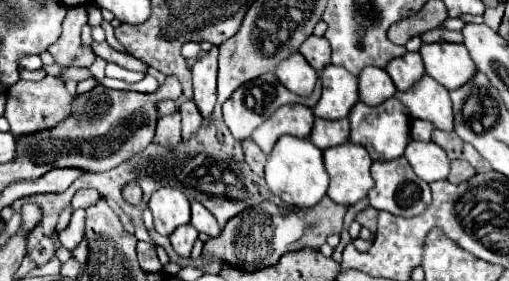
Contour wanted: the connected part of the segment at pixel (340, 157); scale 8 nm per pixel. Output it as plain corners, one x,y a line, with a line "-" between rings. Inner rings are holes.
351,141
323,151
325,169
331,177
327,195
335,203
353,205
367,197
367,191
373,187
373,177
369,173
371,157
363,145

